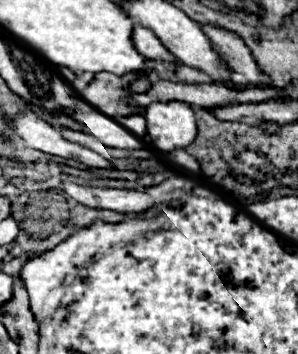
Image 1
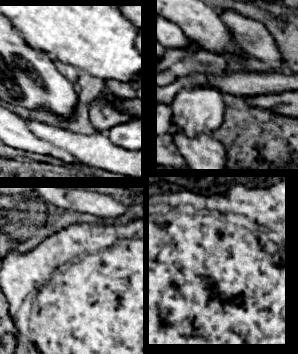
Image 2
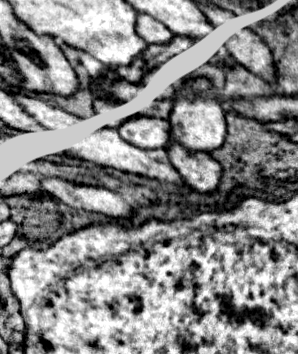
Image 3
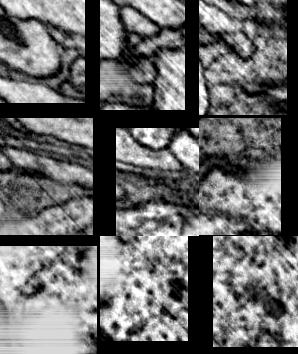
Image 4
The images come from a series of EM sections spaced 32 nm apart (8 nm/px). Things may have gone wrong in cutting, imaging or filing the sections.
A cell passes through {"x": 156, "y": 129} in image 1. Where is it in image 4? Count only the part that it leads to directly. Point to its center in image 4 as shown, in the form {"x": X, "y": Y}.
{"x": 180, "y": 88}

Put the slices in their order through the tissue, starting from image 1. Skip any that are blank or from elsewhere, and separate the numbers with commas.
1, 2, 3, 4

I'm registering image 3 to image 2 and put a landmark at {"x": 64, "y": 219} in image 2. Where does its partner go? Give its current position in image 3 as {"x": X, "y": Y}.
{"x": 80, "y": 224}

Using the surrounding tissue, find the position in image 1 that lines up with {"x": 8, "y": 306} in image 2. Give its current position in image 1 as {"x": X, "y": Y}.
{"x": 28, "y": 300}

